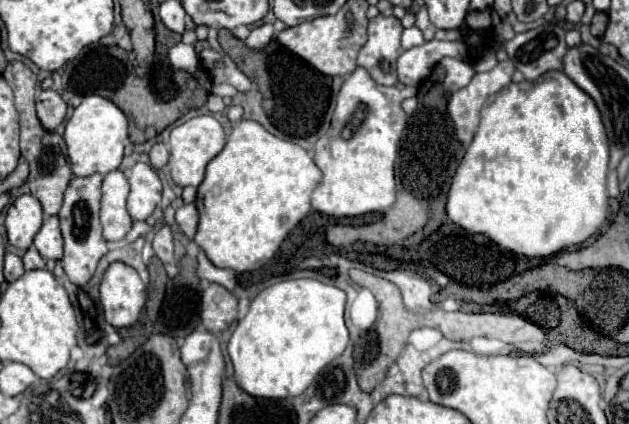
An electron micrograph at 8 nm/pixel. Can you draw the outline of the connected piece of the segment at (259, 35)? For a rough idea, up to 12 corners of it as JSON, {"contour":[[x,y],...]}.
{"contour":[[270,23],[252,27],[244,43],[250,49],[262,49],[274,37]]}

